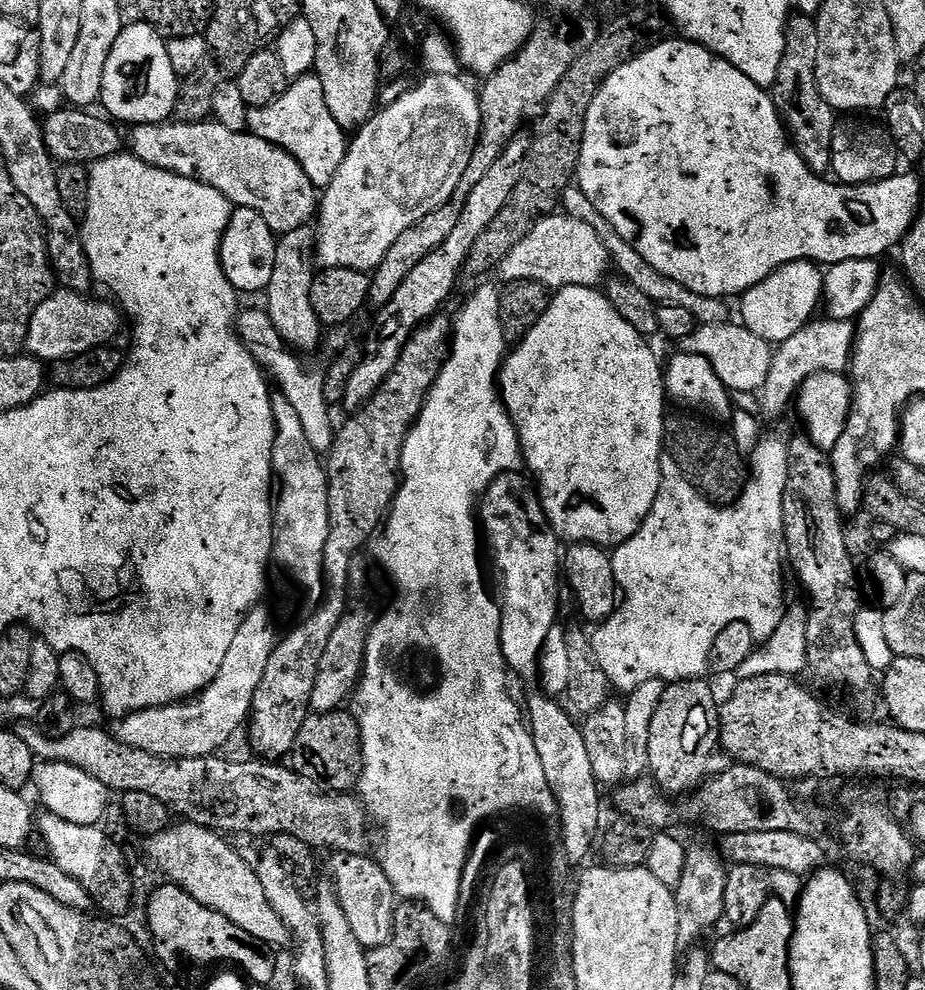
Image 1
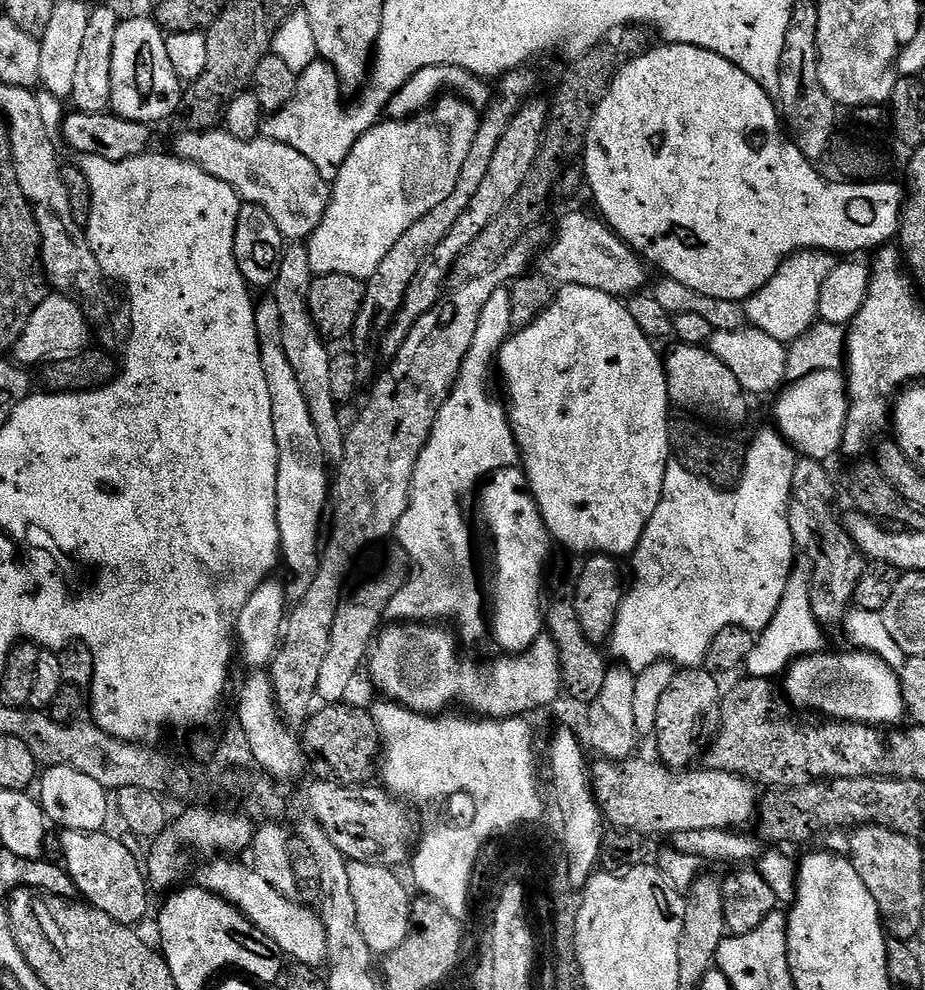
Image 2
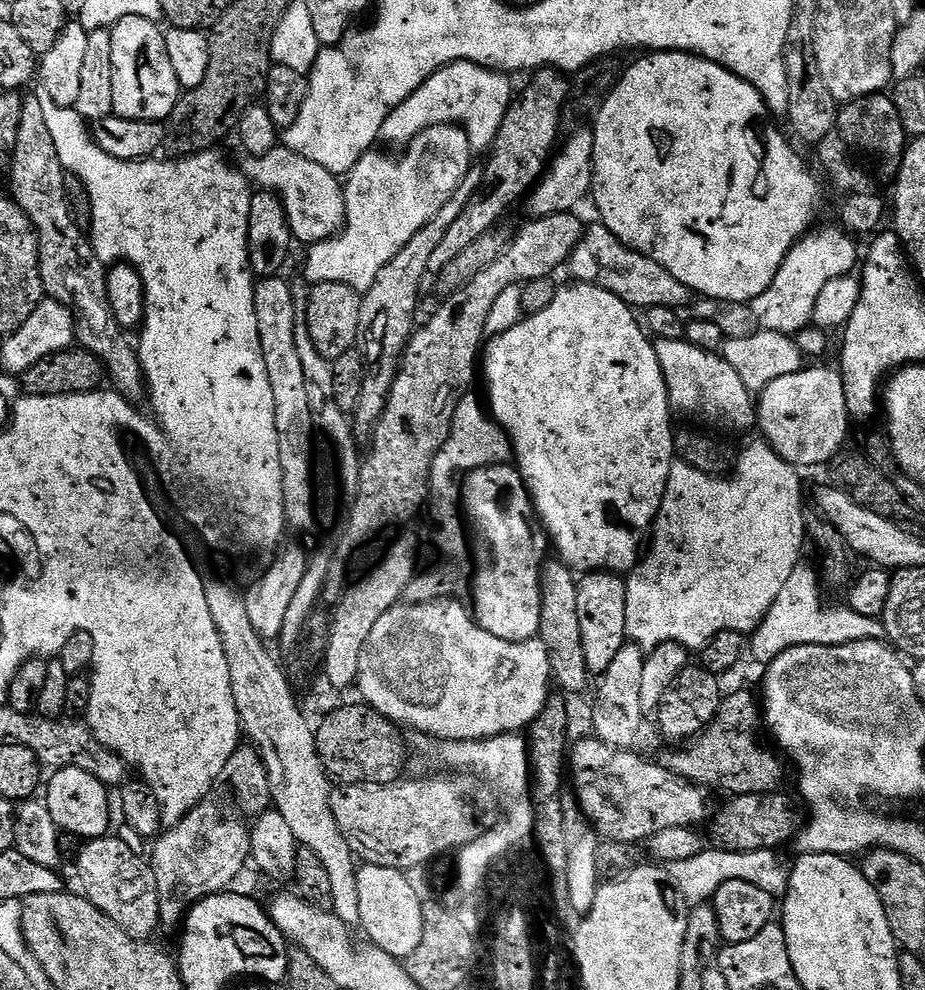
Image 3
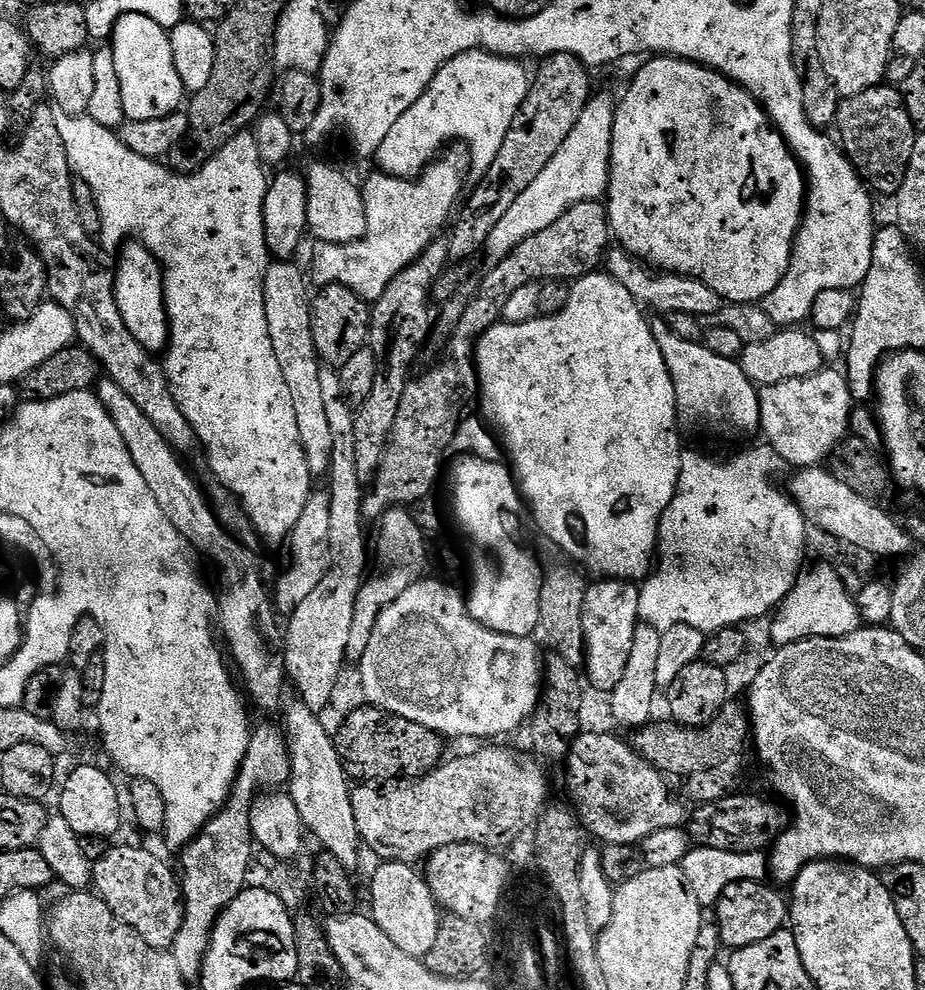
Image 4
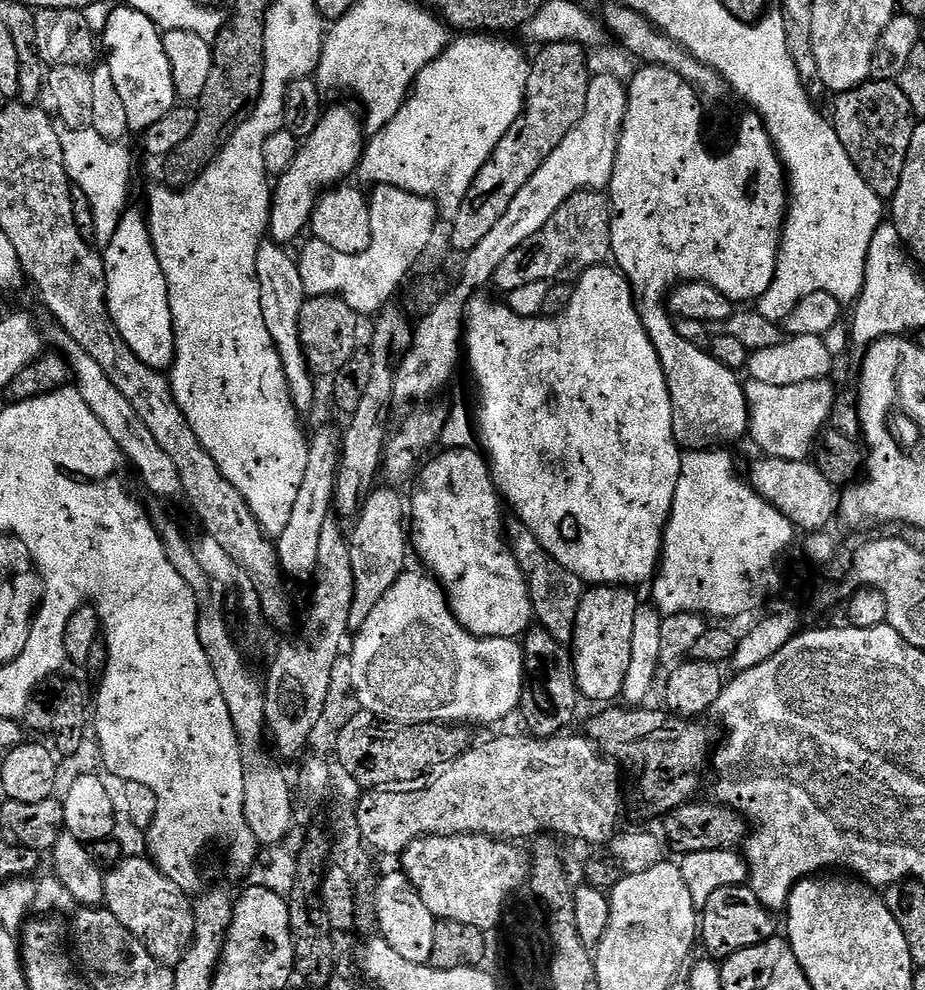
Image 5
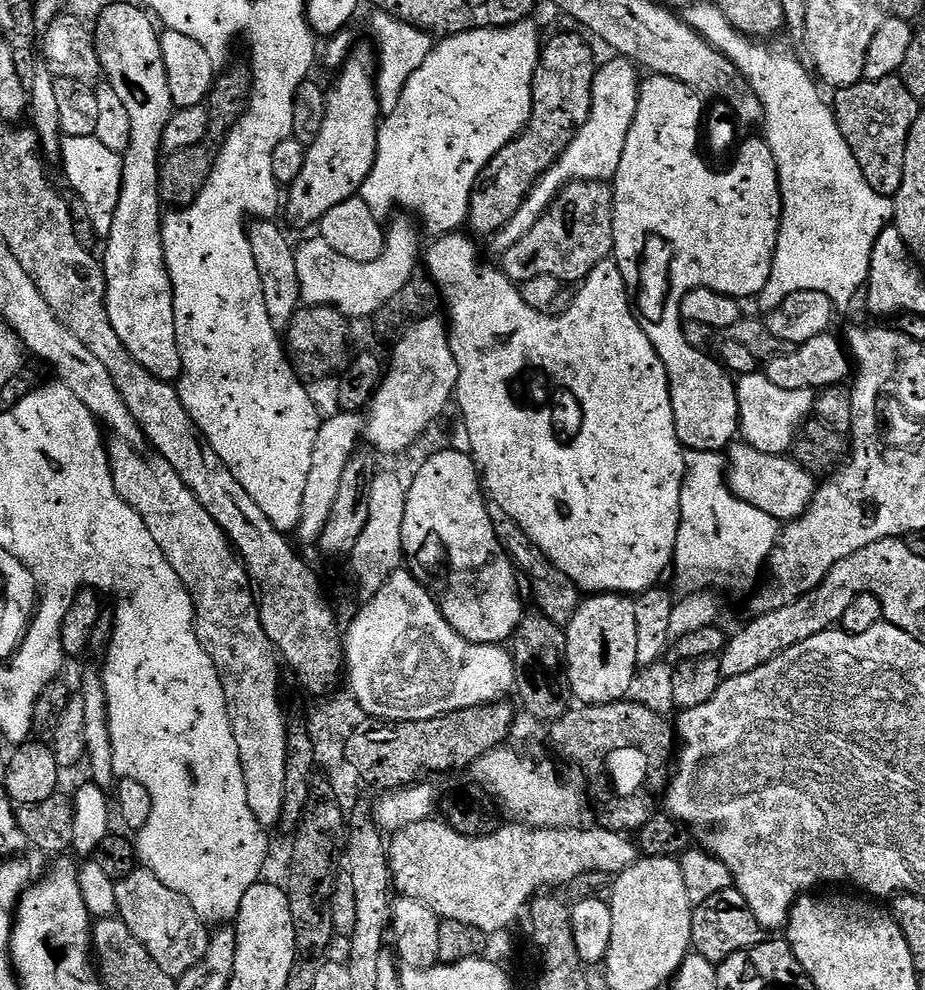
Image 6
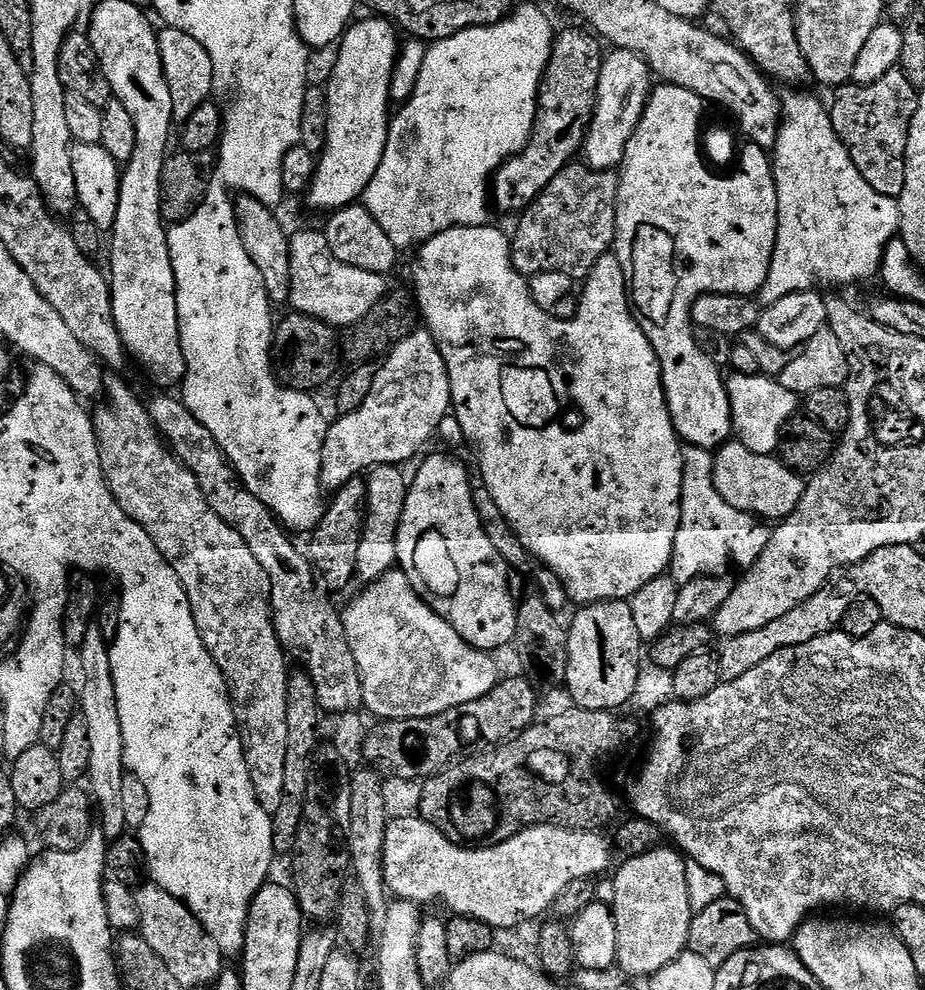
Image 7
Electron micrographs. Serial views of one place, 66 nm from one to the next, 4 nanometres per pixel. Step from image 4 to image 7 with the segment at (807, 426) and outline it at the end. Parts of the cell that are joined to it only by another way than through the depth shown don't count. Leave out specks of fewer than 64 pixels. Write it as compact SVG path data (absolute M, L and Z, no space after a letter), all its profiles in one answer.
M737 371L736 376L728 376L727 390L732 407L732 431L740 435L739 443L749 448L756 456L773 455L781 447L780 431L788 424L788 419L796 412L797 393L786 390L779 379L761 374L748 375Z

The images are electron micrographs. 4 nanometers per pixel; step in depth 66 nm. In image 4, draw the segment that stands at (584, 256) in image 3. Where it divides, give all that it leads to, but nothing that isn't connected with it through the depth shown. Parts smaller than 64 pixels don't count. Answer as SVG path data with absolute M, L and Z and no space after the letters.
M620 250L615 251L607 253L607 275L611 276L613 280L617 280L641 309L649 308L652 312L661 312L661 317L664 318L670 314L686 314L697 318L713 316L721 309L720 295L714 290L710 290L710 286L706 286L701 280L696 280L693 276L678 276L674 272L661 271L657 274L638 263L631 255Z

